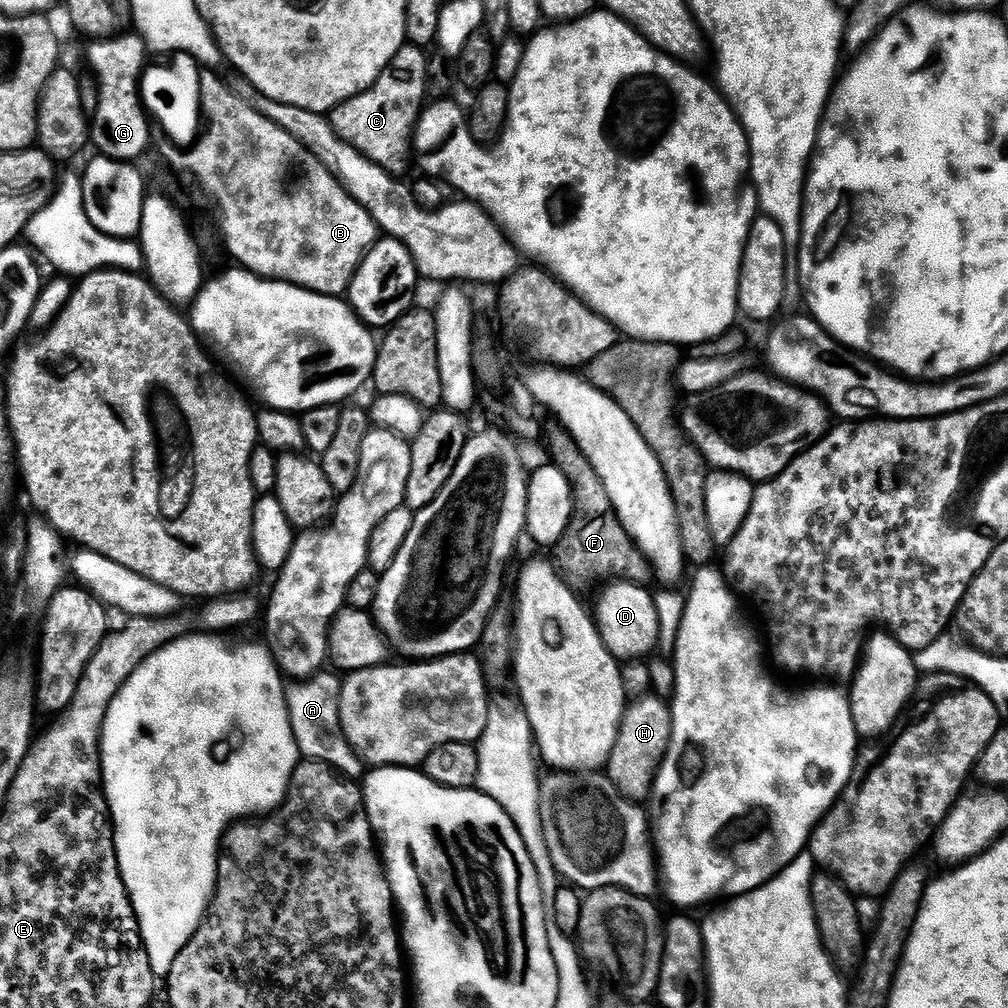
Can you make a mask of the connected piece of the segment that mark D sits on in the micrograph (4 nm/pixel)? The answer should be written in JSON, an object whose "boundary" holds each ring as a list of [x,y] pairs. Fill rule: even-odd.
{"boundary":[[[631,582],[612,583],[614,584],[601,594],[596,612],[594,608],[594,619],[602,642],[612,651],[617,661],[647,657],[652,652],[651,648],[660,640],[660,612],[656,609],[651,594],[647,592],[647,587]]]}

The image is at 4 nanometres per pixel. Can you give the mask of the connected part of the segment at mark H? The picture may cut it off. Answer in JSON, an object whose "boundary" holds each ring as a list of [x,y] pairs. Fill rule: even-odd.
{"boundary":[[[655,694],[635,697],[626,707],[618,736],[606,765],[606,775],[621,795],[642,802],[651,793],[653,778],[664,759],[672,733],[672,711],[669,703]]]}

